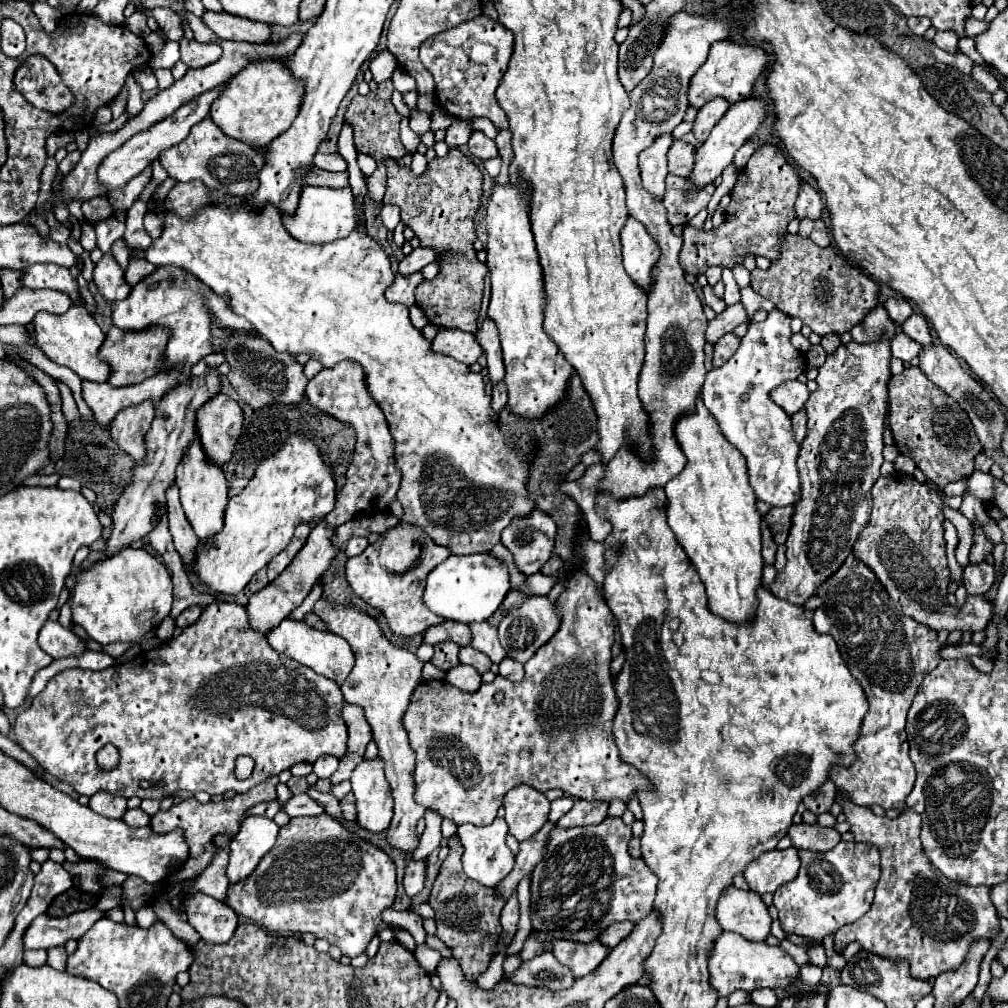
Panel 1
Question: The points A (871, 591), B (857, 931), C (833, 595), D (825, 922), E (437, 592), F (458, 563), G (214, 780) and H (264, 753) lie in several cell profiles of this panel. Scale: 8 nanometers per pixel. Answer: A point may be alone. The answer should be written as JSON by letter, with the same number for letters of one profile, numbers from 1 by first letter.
{"A":1,"B":2,"C":1,"D":3,"E":4,"F":4,"G":5,"H":5}

